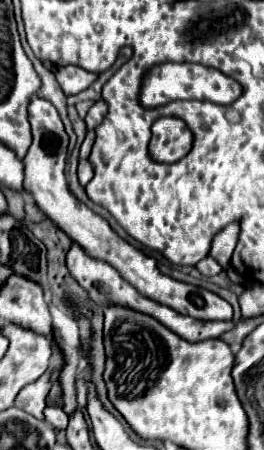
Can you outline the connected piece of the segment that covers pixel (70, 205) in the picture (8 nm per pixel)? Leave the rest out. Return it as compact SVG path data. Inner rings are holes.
M32 97L32 103L28 107L30 111L30 125L32 125L32 135L34 141L28 149L28 155L24 157L26 165L26 179L24 179L24 189L32 193L36 199L36 205L76 243L80 243L88 255L102 259L110 263L128 283L132 283L144 297L158 301L162 305L168 305L180 313L188 313L194 319L200 321L230 321L232 319L232 305L218 297L216 293L208 289L200 289L188 283L180 283L172 277L166 277L158 271L156 261L148 255L144 255L140 249L132 247L128 241L124 241L104 217L88 209L82 201L78 201L66 183L64 175L64 165L66 165L66 151L68 151L68 135L64 131L62 119L56 111L56 107L42 99L42 97Z

